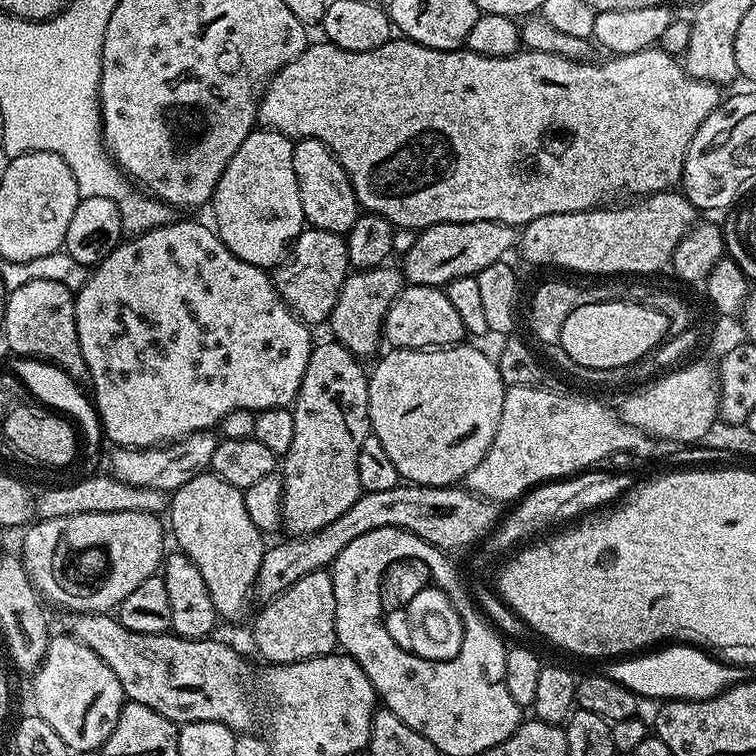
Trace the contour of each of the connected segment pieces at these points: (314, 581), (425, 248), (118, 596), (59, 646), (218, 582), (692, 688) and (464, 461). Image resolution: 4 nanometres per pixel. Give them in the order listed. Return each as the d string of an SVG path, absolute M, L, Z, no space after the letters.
M321 570L298 578L290 590L267 601L252 624L252 644L269 665L293 664L319 656L330 656L337 651L336 607L334 582L327 571Z
M450 222L435 224L429 228L417 231L415 240L408 244L408 252L402 257L402 271L408 284L439 288L454 282L454 278L476 277L486 266L494 266L494 262L505 259L508 251L515 249L518 244L518 232L513 225L502 222Z
M134 510L40 520L24 536L24 569L49 605L61 604L69 613L111 613L142 582L157 575L166 556L166 524L160 520L155 512Z
M67 634L61 636L53 635L48 641L48 649L44 655L44 660L34 673L36 681L32 684L32 696L36 699L35 715L40 716L46 722L50 722L51 728L62 737L62 742L73 752L92 752L103 749L106 738L110 738L110 730L120 717L126 697L118 678L114 678L114 670L90 650L82 642L78 642Z
M211 471L200 473L199 476L190 478L182 487L176 489L170 496L170 536L176 539L175 547L198 566L202 573L202 579L206 581L206 590L210 590L210 598L216 607L217 617L234 620L242 615L248 608L248 599L254 596L258 568L262 566L264 549L266 547L265 537L250 522L250 514L246 514L246 502L241 489L230 486L223 478L213 474Z
M668 644L631 658L613 661L608 675L637 697L657 700L708 700L736 684L753 679L753 671L749 667L721 661L697 645L680 645L684 644Z
M472 342L447 348L392 348L370 368L366 397L368 420L372 423L370 432L382 442L401 481L427 488L459 485L492 448L494 434L498 434L498 422L502 422L506 385L500 377L499 363L468 343Z

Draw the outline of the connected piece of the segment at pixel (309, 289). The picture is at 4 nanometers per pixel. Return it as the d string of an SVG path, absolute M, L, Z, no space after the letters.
M308 226L293 243L287 259L275 269L274 283L284 305L305 324L315 326L331 317L349 271L347 239L339 232Z

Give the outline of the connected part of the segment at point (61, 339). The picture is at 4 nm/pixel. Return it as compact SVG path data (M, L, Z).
M26 282L18 290L9 292L6 302L6 318L3 343L17 357L56 364L81 386L91 385L90 370L86 358L82 358L82 346L78 342L76 325L76 297L62 282Z

